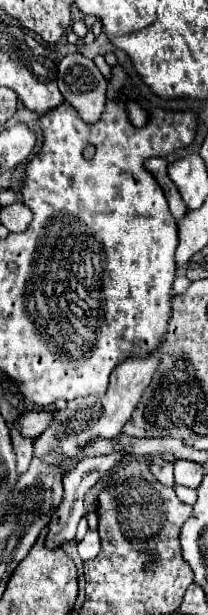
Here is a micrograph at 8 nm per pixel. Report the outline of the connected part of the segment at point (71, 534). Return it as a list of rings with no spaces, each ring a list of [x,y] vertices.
[[[117,453],[117,455],[99,455],[99,457],[93,457],[93,459],[83,459],[71,473],[65,475],[63,479],[63,503],[55,509],[57,513],[51,515],[51,521],[49,521],[49,529],[47,529],[47,535],[45,535],[45,545],[49,549],[55,549],[55,547],[63,547],[67,541],[73,541],[75,539],[75,529],[77,529],[77,523],[81,521],[81,517],[85,517],[87,513],[87,491],[115,465],[123,459],[125,455]]]

